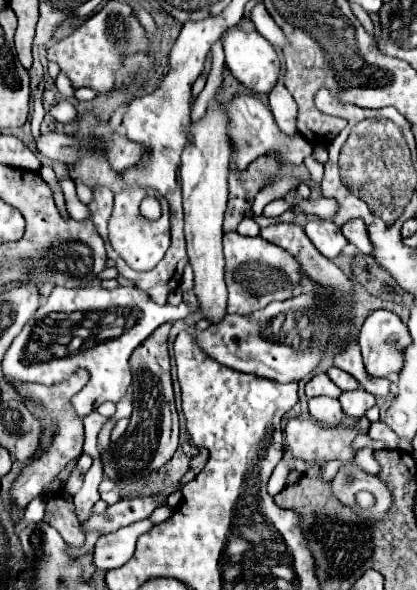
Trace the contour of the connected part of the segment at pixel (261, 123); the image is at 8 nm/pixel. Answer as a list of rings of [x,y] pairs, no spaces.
[[[234,95],[232,103],[226,105],[230,115],[230,137],[232,137],[232,169],[246,169],[256,157],[260,155],[274,155],[280,157],[280,161],[290,161],[294,165],[300,165],[310,155],[310,141],[306,141],[302,135],[288,137],[280,133],[272,111],[256,97],[256,95]]]

